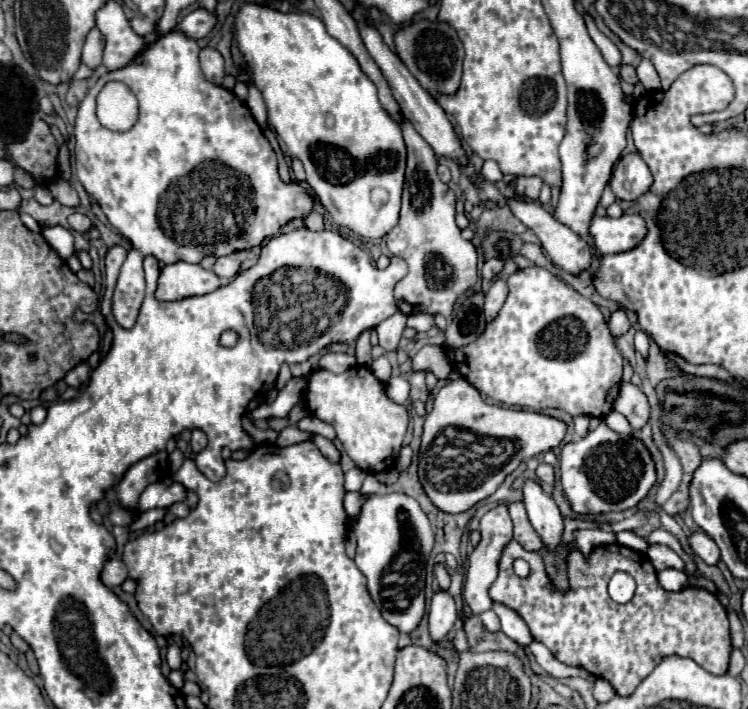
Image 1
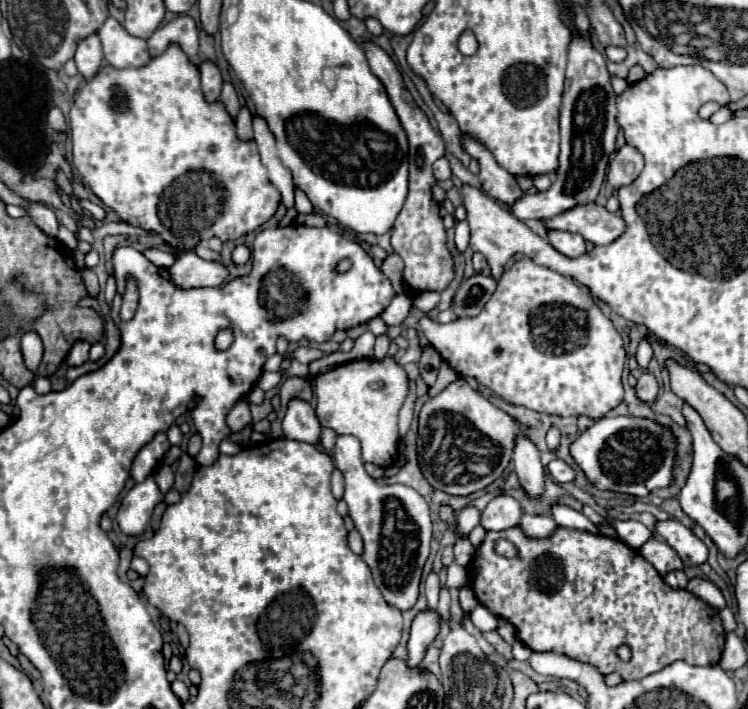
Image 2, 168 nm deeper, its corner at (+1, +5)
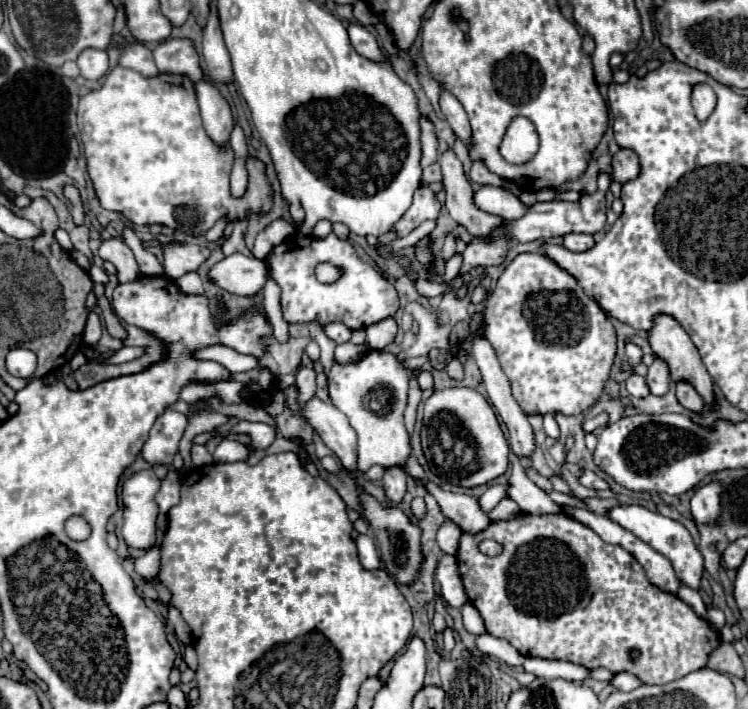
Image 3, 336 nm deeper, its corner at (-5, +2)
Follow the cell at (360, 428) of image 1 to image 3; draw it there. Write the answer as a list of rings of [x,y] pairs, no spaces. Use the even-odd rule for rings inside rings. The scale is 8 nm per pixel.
[[[369,350],[361,362],[347,366],[333,364],[329,376],[329,398],[351,422],[357,432],[359,446],[359,470],[367,472],[373,464],[383,468],[403,466],[411,454],[409,436],[403,424],[403,410],[407,404],[409,376],[405,366],[383,350]]]

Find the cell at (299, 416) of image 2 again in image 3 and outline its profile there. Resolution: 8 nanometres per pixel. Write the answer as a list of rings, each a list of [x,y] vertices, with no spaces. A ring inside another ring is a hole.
[[[301,368],[295,380],[297,390],[301,390],[301,402],[305,402],[305,398],[313,398],[315,396],[315,370],[313,368]]]

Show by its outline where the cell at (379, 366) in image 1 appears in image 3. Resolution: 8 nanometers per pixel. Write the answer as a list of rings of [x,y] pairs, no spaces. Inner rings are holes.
[[[385,318],[373,326],[365,328],[367,332],[367,344],[373,350],[383,350],[391,342],[395,342],[397,336],[397,322],[393,318]]]

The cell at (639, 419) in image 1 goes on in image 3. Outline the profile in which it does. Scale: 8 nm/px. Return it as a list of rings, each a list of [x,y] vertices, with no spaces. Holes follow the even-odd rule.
[[[655,358],[655,362],[649,366],[647,384],[649,384],[651,394],[655,396],[663,396],[669,390],[669,368],[663,360]]]

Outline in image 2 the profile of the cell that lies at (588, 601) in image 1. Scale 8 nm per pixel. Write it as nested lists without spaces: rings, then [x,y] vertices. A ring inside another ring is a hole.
[[[519,525],[505,531],[487,531],[469,565],[469,581],[477,601],[493,615],[509,621],[515,627],[517,639],[531,651],[561,653],[595,665],[603,675],[615,671],[625,681],[643,679],[679,659],[689,665],[715,665],[725,647],[719,611],[685,589],[671,589],[655,567],[621,539],[567,527],[557,527],[555,533],[545,539],[527,537]],[[501,537],[515,545],[517,557],[507,559],[495,555],[493,545]],[[623,643],[633,651],[633,657],[627,663],[615,653]]]

